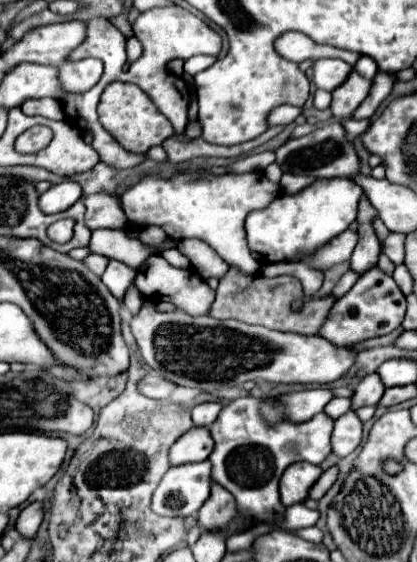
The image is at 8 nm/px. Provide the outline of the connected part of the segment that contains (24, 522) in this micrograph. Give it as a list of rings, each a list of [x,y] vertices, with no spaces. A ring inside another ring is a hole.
[[[35,501],[31,503],[29,507],[25,507],[17,519],[17,531],[23,535],[23,537],[35,537],[39,525],[43,523],[43,503],[41,501]]]

